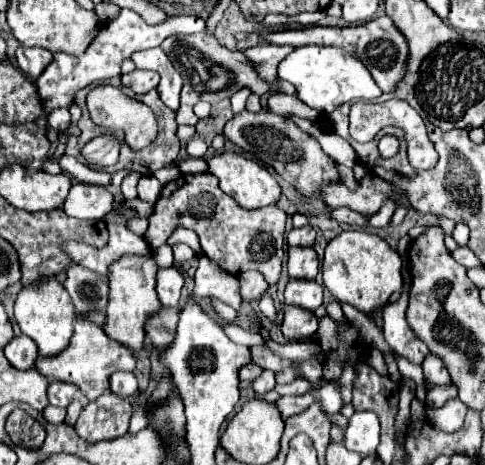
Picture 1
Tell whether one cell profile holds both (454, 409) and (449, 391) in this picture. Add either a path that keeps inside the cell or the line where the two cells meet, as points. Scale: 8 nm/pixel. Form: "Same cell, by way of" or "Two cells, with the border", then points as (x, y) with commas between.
Two cells, with the border (427, 407), (433, 407), (435, 409), (438, 409), (444, 406), (450, 399), (455, 399), (458, 397)

